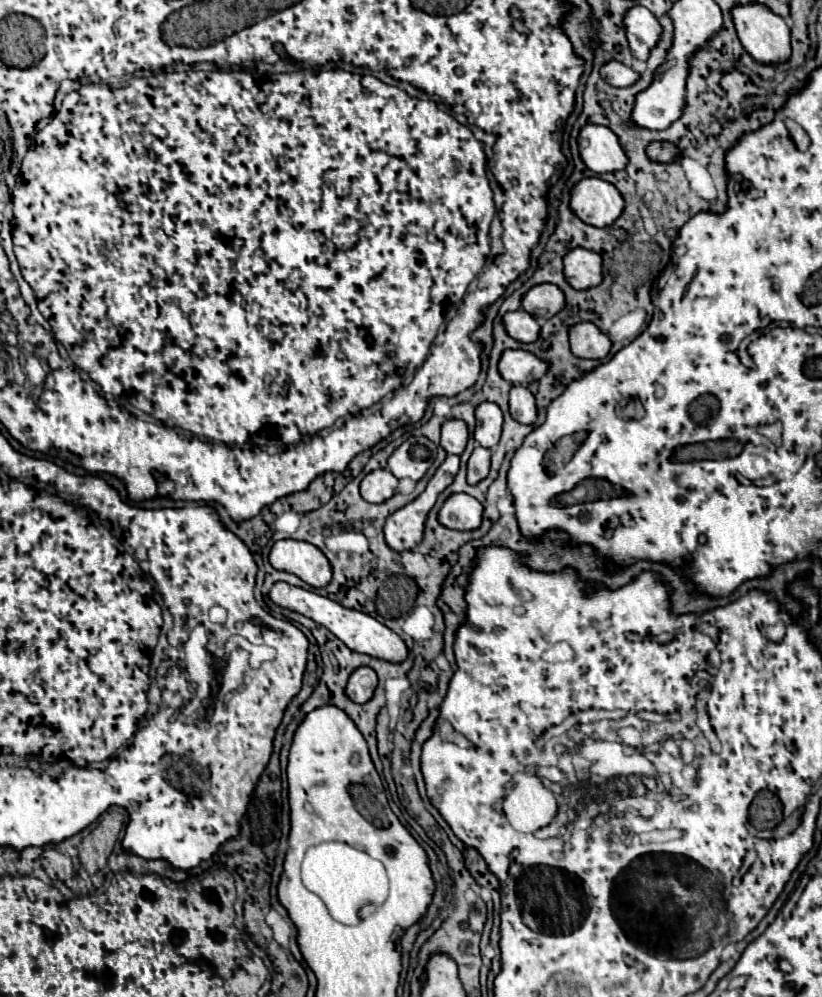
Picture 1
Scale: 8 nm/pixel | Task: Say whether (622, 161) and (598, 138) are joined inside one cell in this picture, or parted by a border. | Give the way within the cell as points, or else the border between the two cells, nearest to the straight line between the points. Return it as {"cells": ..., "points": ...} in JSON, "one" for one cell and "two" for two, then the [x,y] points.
{"cells":"one","points":[[610,143]]}

